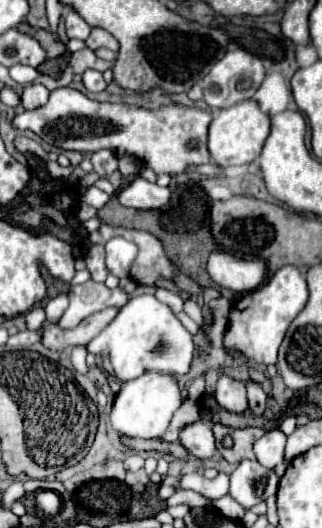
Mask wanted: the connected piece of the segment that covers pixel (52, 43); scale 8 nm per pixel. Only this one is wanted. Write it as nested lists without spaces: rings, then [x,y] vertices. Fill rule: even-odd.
[[[20,24],[18,30],[24,32],[24,34],[30,34],[32,38],[36,38],[36,40],[40,42],[40,46],[46,50],[48,58],[58,58],[60,54],[66,52],[66,46],[64,46],[64,44],[58,40],[58,36],[52,34],[50,30],[32,30],[28,24]]]

